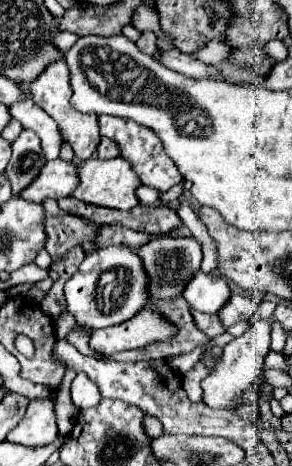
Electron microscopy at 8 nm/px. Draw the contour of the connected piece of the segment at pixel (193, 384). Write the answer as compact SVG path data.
M197 363L197 365L183 377L183 389L187 391L189 399L193 399L193 401L201 401L201 399L203 399L203 391L201 391L201 387L199 387L199 381L201 381L205 375L207 375L207 367L201 365L201 363Z

